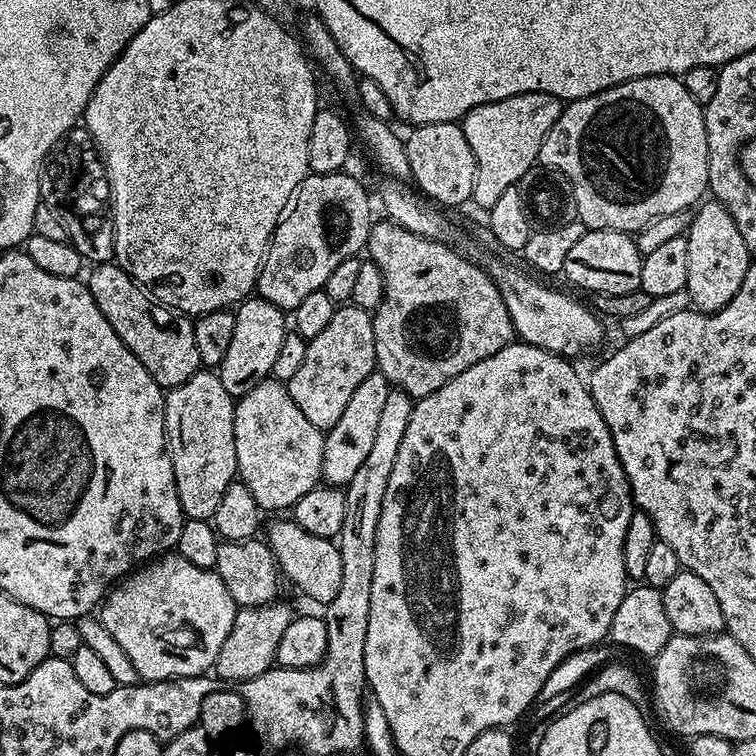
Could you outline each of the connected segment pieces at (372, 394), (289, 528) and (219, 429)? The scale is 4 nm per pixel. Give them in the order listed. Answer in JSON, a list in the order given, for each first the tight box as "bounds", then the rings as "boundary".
[{"bounds":[322,370,390,485],"boundary":[[[378,370],[371,372],[358,385],[358,390],[354,390],[342,418],[338,418],[338,422],[334,422],[334,426],[327,429],[322,450],[322,477],[329,485],[348,485],[350,478],[354,478],[355,472],[362,466],[362,461],[370,455],[388,391],[390,385],[385,376]]]},{"bounds":[266,518,342,606],"boundary":[[[272,518],[269,524],[267,521],[266,532],[268,528],[268,536],[266,536],[266,543],[269,550],[272,551],[276,566],[282,573],[283,579],[285,581],[288,579],[298,591],[305,592],[310,599],[317,600],[320,606],[328,605],[334,598],[334,594],[338,594],[338,586],[342,583],[342,554],[339,547],[332,540],[318,538],[318,534],[306,534],[306,530],[302,530],[302,526],[298,526],[290,518],[276,519],[280,518]]]},{"bounds":[164,370,237,521],"boundary":[[[212,370],[195,372],[182,386],[167,389],[164,398],[164,425],[168,439],[170,462],[174,466],[174,482],[178,486],[178,502],[189,520],[211,521],[214,510],[226,494],[226,486],[237,479],[236,455],[234,454],[234,397],[226,394],[219,375]]]}]

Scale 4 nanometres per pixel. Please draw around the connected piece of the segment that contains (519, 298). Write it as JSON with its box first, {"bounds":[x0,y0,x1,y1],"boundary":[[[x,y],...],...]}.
{"bounds":[486,260,604,358],"boundary":[[[496,260],[487,265],[486,271],[498,286],[502,294],[502,302],[506,302],[506,310],[510,310],[510,322],[513,333],[523,343],[533,344],[555,356],[577,358],[583,352],[596,348],[604,340],[604,328],[601,317],[591,307],[579,304],[570,296],[539,284],[527,271],[519,272],[508,264]]]}

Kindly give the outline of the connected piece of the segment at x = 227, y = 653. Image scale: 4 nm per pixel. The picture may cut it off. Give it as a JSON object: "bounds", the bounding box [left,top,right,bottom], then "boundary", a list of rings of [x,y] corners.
{"bounds":[215,602,294,682],"boundary":[[[271,602],[253,608],[241,607],[234,618],[234,626],[230,626],[230,634],[224,636],[224,641],[215,649],[216,672],[224,680],[243,682],[250,678],[258,678],[267,668],[276,664],[278,642],[282,642],[282,634],[286,634],[286,626],[294,618],[294,611],[288,604]]]}

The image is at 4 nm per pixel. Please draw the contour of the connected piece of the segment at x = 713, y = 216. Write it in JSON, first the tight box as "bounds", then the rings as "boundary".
{"bounds":[686,202,750,312],"boundary":[[[704,202],[695,212],[686,233],[687,290],[695,311],[717,312],[728,305],[734,294],[738,294],[738,286],[742,286],[742,278],[748,273],[750,257],[746,242],[742,242],[742,234],[738,234],[738,226],[734,226],[734,218],[726,214],[721,204]]]}

